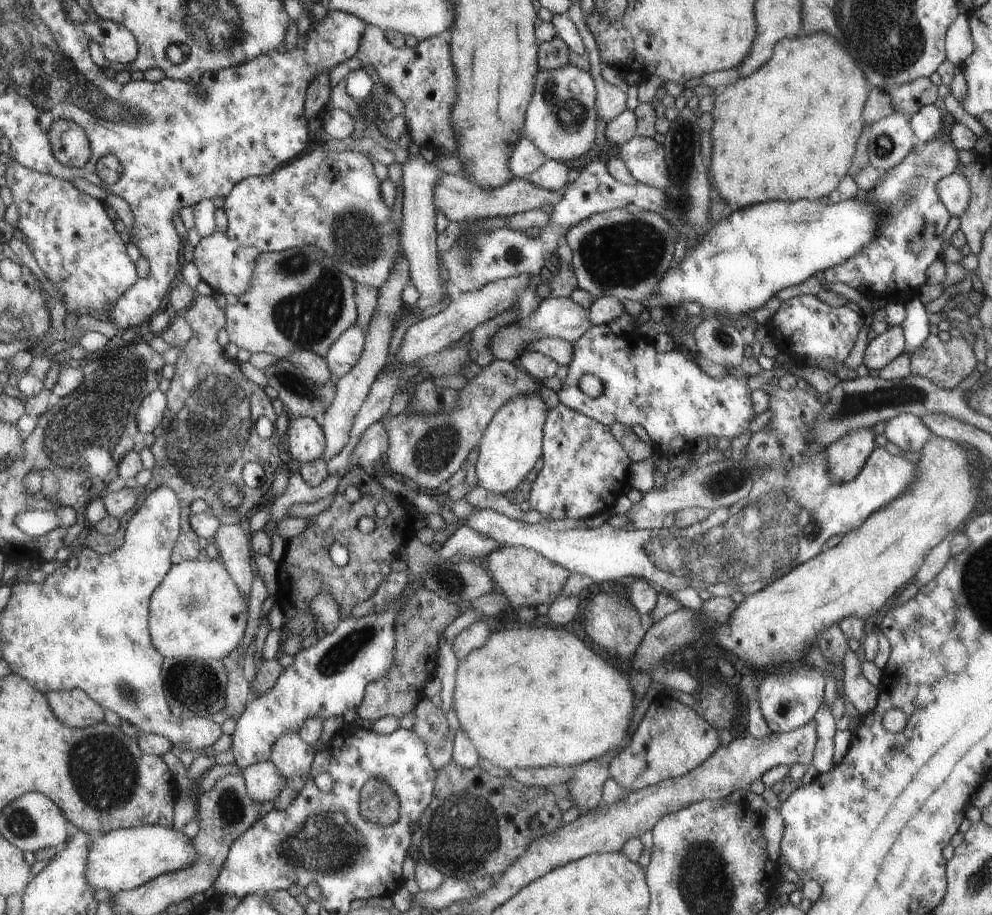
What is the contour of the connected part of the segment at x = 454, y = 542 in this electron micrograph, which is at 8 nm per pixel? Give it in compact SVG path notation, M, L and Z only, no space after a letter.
M463 524L449 536L442 544L442 548L436 552L439 559L443 561L450 560L456 554L465 554L466 557L472 560L482 561L482 558L485 559L492 551L500 547L506 546L489 536L477 533L477 530Z

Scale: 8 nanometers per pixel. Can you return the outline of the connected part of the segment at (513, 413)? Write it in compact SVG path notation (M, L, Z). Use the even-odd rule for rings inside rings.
M519 395L511 399L495 414L483 440L480 441L479 457L475 464L477 486L494 494L510 493L525 479L534 468L536 460L543 456L543 428L547 422L545 403L540 395Z

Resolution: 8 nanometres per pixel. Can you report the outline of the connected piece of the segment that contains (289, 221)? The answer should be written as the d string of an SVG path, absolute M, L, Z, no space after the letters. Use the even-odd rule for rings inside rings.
M316 149L310 154L304 154L297 160L292 160L290 164L281 166L280 170L275 170L269 175L261 175L245 178L240 181L231 193L224 199L224 209L227 214L228 226L225 231L214 231L209 237L202 237L198 245L194 249L193 263L196 265L201 279L214 290L215 293L234 294L240 296L246 293L252 286L252 278L254 274L254 262L264 253L273 253L274 251L283 251L284 249L301 247L304 245L314 245L317 249L322 249L326 254L329 254L335 265L344 273L347 274L356 284L367 284L380 288L391 276L391 266L395 263L395 258L402 255L402 250L399 244L398 226L394 223L394 215L392 209L387 207L387 203L382 198L382 182L375 173L375 165L370 161L368 154L357 151L343 151L335 153L324 149Z

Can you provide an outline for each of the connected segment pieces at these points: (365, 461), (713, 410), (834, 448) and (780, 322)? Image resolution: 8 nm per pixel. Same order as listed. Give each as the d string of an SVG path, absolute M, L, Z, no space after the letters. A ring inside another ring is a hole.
M372 423L360 437L351 454L351 466L362 467L374 476L373 464L380 460L389 449L389 436L384 423Z
M592 325L574 342L574 358L565 369L566 378L557 392L559 402L564 406L577 410L590 418L596 419L609 427L615 423L624 423L628 426L640 424L646 429L651 440L654 452L673 458L677 454L694 449L697 438L728 438L731 440L740 433L747 432L748 422L754 419L755 406L751 401L751 392L747 379L749 376L737 380L729 374L723 380L715 380L706 375L696 362L686 360L684 353L674 348L667 353L656 352L654 344L646 344L640 337L639 341L629 338L627 334L616 335L610 331L608 325ZM583 374L594 374L603 382L603 392L598 397L590 397L578 386Z
M872 427L859 428L827 446L827 466L833 481L841 483L856 478L876 447L875 437Z
M798 295L781 302L778 311L766 323L766 330L780 352L793 358L798 365L810 359L812 367L827 368L831 373L836 373L835 366L844 363L856 342L858 332L862 330L862 316L850 308L834 308L834 305L824 302L821 296Z

